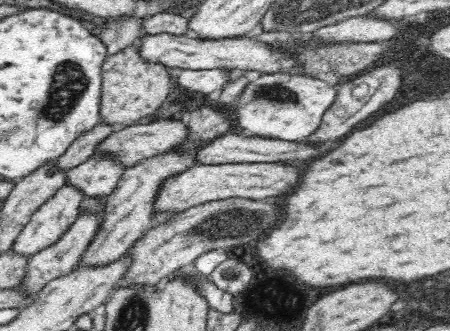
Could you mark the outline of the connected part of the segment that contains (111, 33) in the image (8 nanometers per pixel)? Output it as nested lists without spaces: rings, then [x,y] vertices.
[[[118,17],[103,24],[103,31],[99,34],[106,45],[109,55],[120,52],[122,48],[135,44],[143,34],[143,20],[134,17]]]

